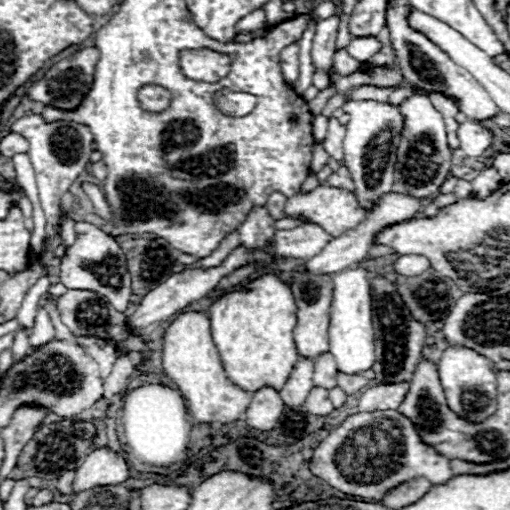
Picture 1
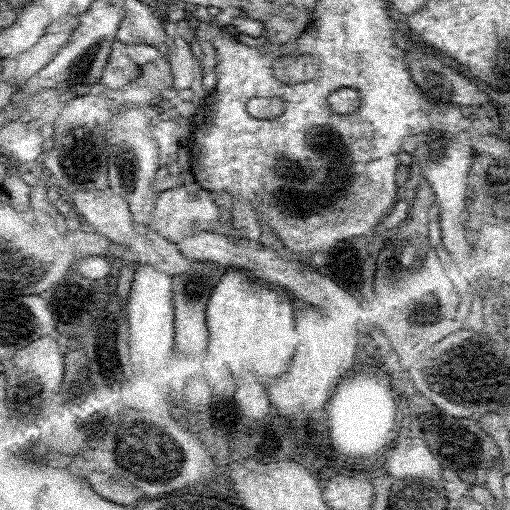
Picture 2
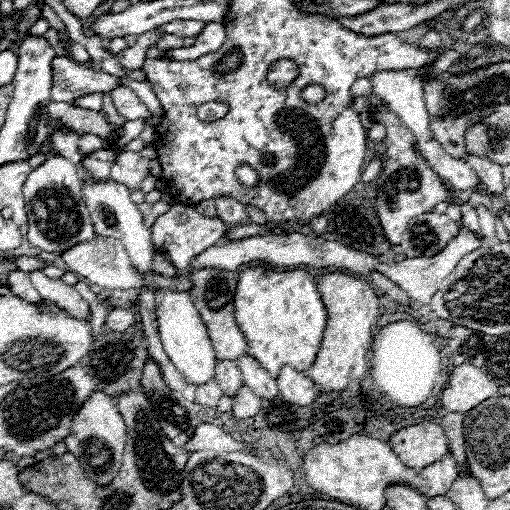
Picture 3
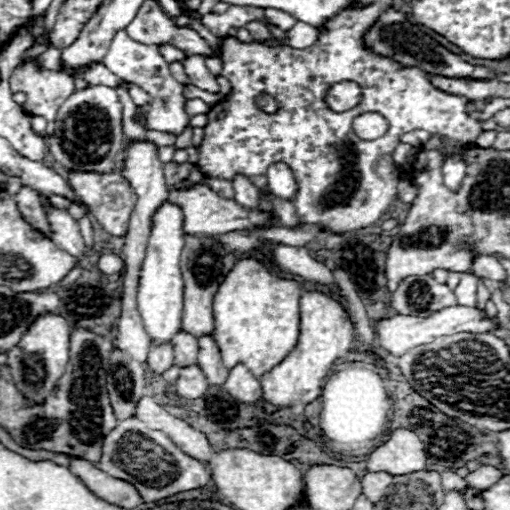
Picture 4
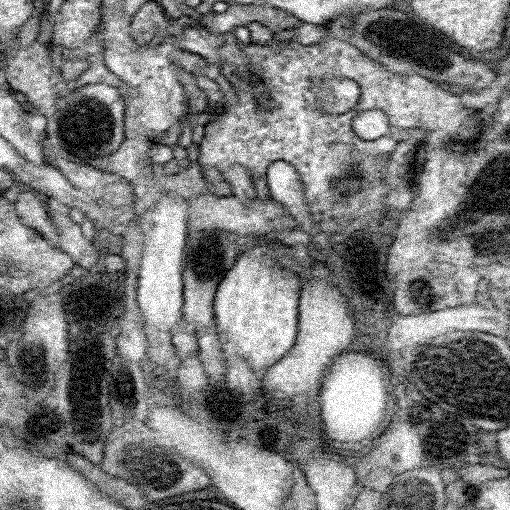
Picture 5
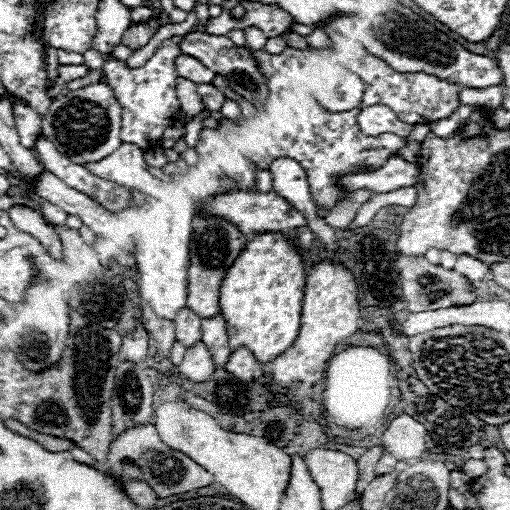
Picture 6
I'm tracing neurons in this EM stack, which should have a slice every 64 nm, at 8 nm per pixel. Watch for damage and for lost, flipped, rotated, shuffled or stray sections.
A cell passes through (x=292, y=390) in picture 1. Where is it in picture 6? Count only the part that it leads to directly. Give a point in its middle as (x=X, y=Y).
(x=215, y=337)

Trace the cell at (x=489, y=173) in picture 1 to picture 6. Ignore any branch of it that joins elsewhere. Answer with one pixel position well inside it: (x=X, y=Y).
(x=30, y=221)

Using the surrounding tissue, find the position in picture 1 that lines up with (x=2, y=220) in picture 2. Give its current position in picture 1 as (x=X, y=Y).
(x=499, y=217)

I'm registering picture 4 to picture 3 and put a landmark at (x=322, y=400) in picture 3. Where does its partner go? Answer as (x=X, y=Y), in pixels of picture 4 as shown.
(x=263, y=415)

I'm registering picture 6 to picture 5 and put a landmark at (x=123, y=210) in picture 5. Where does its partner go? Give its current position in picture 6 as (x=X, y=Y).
(x=120, y=216)

